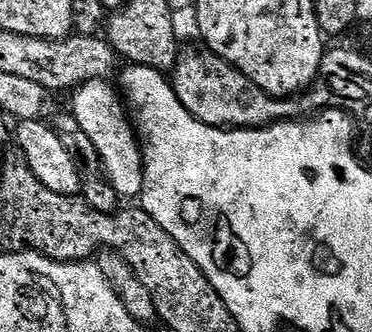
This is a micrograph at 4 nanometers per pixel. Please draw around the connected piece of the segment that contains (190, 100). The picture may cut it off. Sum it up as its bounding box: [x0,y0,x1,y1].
[170,47,301,129]

